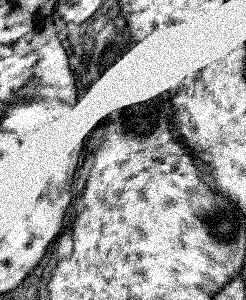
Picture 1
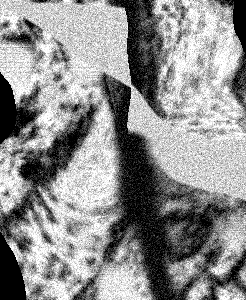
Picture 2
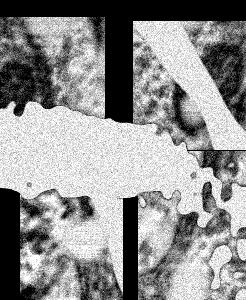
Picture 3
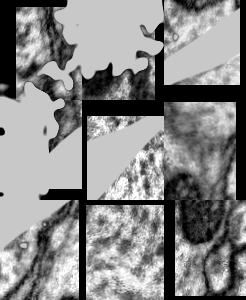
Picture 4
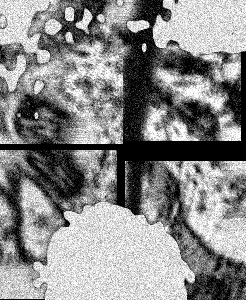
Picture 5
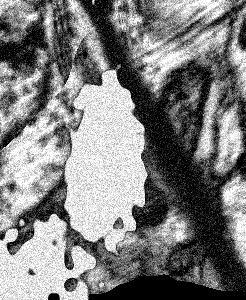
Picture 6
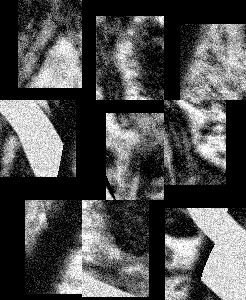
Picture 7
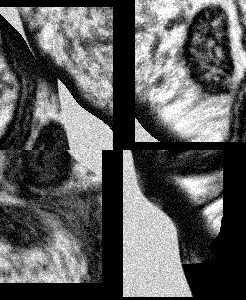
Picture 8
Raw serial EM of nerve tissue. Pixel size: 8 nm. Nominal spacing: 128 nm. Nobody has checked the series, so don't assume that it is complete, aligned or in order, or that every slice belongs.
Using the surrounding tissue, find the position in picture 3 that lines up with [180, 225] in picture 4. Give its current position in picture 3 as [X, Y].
[170, 104]

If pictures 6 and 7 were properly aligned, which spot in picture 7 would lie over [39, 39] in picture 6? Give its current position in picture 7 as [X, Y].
[133, 65]

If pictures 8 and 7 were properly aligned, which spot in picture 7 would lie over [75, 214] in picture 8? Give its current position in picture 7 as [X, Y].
[117, 266]

